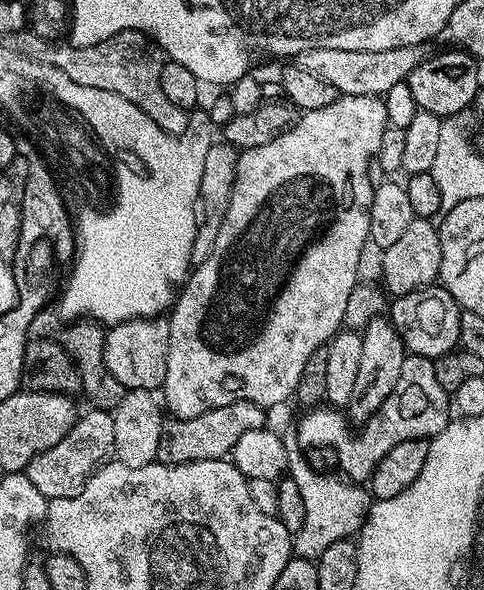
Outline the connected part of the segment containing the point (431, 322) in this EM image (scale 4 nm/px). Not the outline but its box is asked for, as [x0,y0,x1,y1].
[388,284,463,360]

